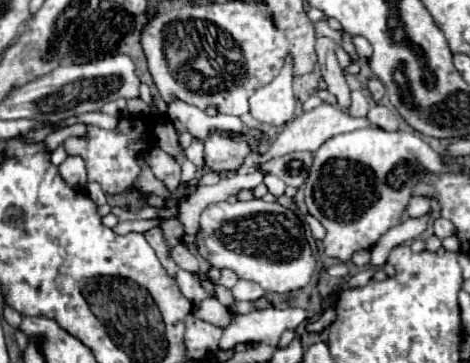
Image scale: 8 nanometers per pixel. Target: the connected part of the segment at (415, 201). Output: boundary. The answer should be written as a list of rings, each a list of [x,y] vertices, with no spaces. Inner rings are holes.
[[[418,195],[418,197],[412,197],[412,199],[410,199],[410,203],[408,203],[408,207],[406,207],[406,213],[408,213],[408,215],[424,215],[426,211],[432,209],[432,205],[434,205],[434,199]]]

